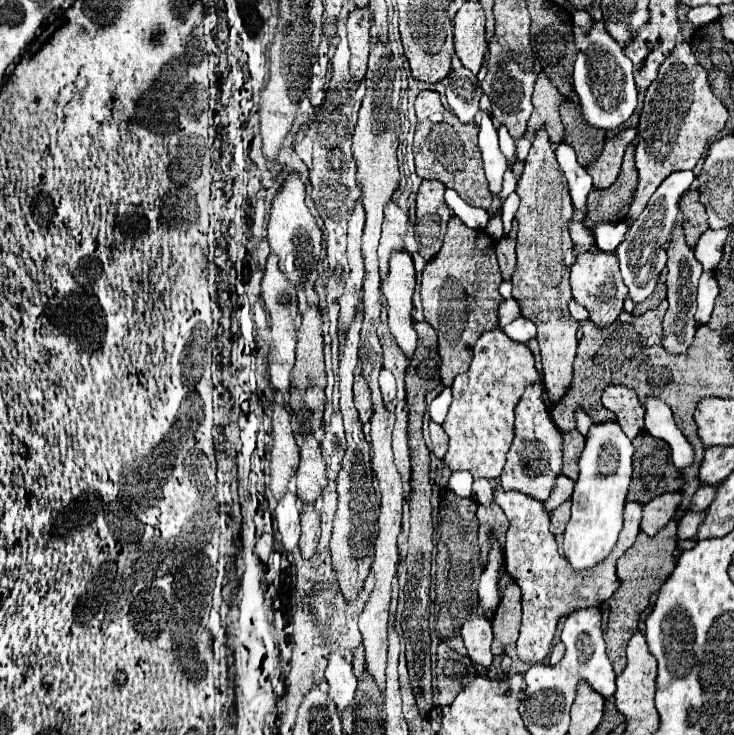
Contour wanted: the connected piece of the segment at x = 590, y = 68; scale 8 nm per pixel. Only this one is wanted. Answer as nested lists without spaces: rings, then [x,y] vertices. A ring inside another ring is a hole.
[[[595,23],[585,35],[579,27],[573,29],[577,45],[577,61],[573,71],[575,93],[579,95],[579,105],[583,119],[597,129],[611,131],[619,129],[637,107],[637,89],[633,81],[631,61],[623,55],[623,49],[611,39],[603,23]]]

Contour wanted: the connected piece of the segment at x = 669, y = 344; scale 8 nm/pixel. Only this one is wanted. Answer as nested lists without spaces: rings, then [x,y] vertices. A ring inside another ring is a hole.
[[[677,225],[673,235],[671,235],[667,255],[669,255],[669,263],[667,263],[669,273],[667,273],[665,285],[667,285],[669,309],[667,309],[665,319],[663,319],[663,345],[671,353],[683,353],[691,345],[695,329],[697,329],[697,323],[695,323],[695,291],[697,291],[697,281],[699,281],[703,269],[701,269],[699,261],[695,259],[693,249],[687,247],[681,225]]]

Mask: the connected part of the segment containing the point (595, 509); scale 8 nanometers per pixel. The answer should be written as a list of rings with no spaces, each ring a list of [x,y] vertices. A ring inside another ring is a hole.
[[[617,423],[593,425],[579,459],[579,479],[573,491],[571,521],[565,529],[563,551],[573,569],[591,569],[601,563],[615,547],[623,529],[625,495],[633,475],[633,445]]]

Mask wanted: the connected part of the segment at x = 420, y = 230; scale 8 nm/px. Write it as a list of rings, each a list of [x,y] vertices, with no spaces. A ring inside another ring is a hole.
[[[437,179],[421,181],[417,193],[417,221],[415,221],[415,239],[419,243],[419,253],[425,261],[435,257],[441,249],[447,221],[451,209],[443,199],[445,185]]]

